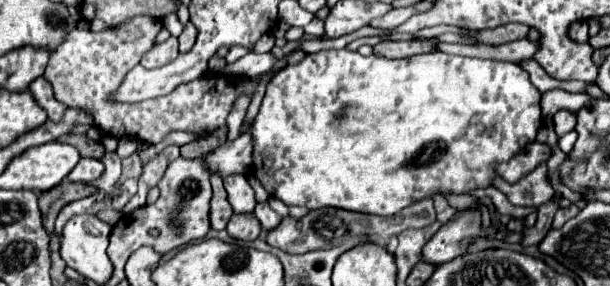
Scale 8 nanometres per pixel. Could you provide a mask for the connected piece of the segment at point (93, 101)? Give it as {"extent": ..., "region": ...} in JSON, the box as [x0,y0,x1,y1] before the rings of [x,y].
{"extent":[44,16,256,144],"region":[[[134,16],[126,20],[118,30],[104,32],[84,32],[76,30],[56,48],[50,56],[48,68],[44,72],[46,80],[50,80],[54,88],[54,96],[64,106],[78,106],[94,116],[94,126],[98,126],[104,134],[122,138],[130,136],[142,142],[158,144],[166,134],[174,130],[190,130],[198,132],[198,136],[206,136],[202,130],[216,130],[226,124],[226,116],[230,114],[234,100],[238,94],[246,92],[254,94],[256,80],[252,78],[244,86],[234,86],[232,80],[218,74],[204,74],[204,78],[192,80],[188,84],[178,86],[172,94],[162,98],[152,98],[138,104],[122,104],[110,102],[108,96],[120,86],[126,72],[132,70],[138,60],[154,46],[156,34],[162,30],[160,20],[152,16]]]}

